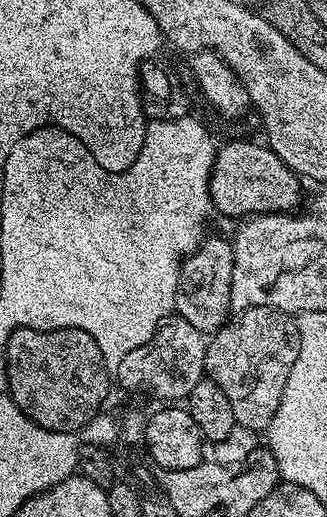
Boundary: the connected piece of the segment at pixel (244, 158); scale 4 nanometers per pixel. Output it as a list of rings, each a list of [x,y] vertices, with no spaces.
[[[234,139],[221,144],[216,150],[215,163],[212,164],[210,173],[210,197],[213,210],[228,217],[243,218],[262,213],[291,212],[300,201],[300,184],[301,180],[294,170],[282,163],[265,144]]]

